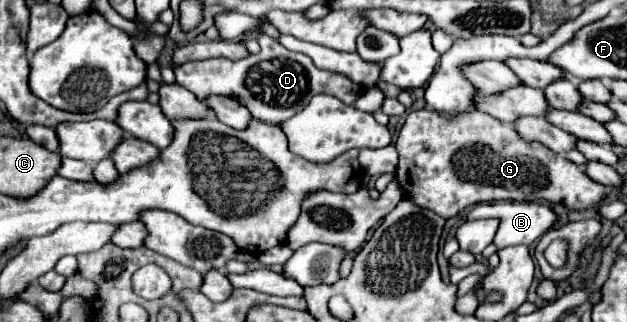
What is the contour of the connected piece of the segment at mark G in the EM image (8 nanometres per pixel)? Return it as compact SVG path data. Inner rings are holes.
M432 108L410 112L394 146L400 154L396 178L404 194L410 196L418 206L428 208L442 218L452 218L472 204L490 202L490 200L518 200L518 202L548 200L548 202L564 202L572 210L584 210L592 208L608 194L608 190L602 184L584 176L584 172L564 156L554 154L542 144L530 144L520 140L512 124L500 122L478 110L462 112L460 116L452 116L452 120L440 116L440 112L432 112Z

